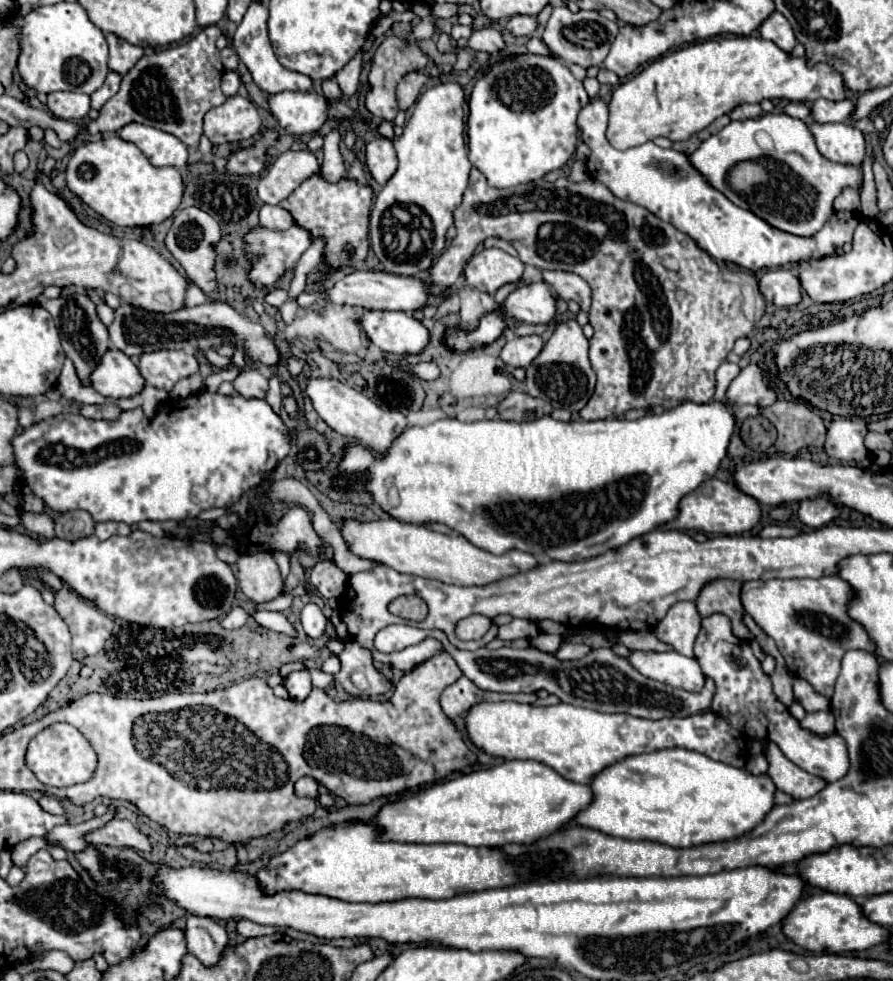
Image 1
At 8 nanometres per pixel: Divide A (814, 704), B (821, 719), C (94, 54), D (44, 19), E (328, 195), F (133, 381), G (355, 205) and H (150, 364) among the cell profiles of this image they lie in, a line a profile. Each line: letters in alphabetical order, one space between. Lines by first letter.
A
B
C D
E G
F
H

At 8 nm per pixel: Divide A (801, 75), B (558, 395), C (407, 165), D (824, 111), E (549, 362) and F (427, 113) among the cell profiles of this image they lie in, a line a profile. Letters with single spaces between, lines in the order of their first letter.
A
B E
C F
D

